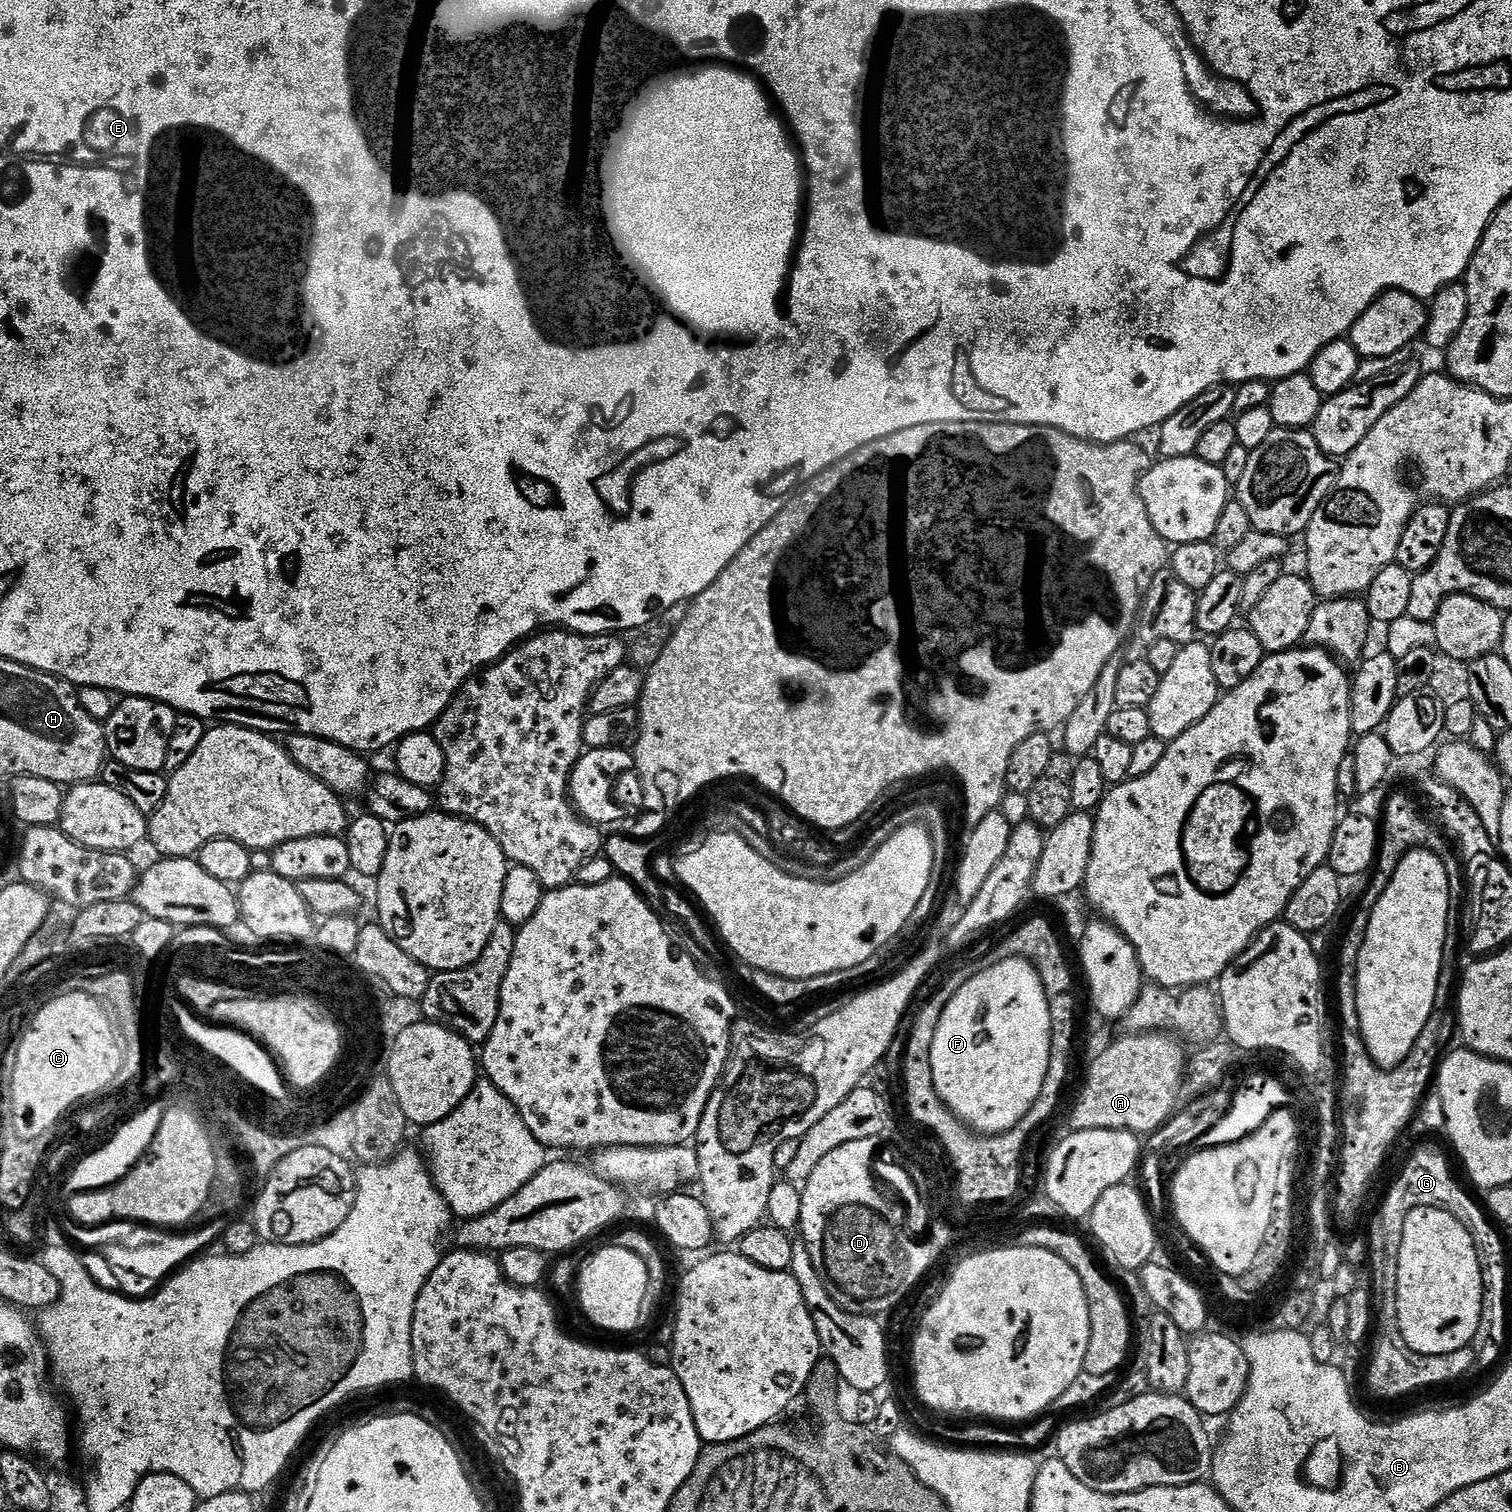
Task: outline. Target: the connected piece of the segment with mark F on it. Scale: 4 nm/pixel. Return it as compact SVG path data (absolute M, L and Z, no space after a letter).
M1011 956L1008 960L997 960L989 965L977 976L969 975L954 998L950 998L942 1022L938 1022L938 1030L934 1030L930 1066L934 1086L948 1109L973 1133L991 1138L1021 1124L1036 1105L1038 1094L1042 1094L1052 1049L1052 1006L1036 967L1028 960Z

